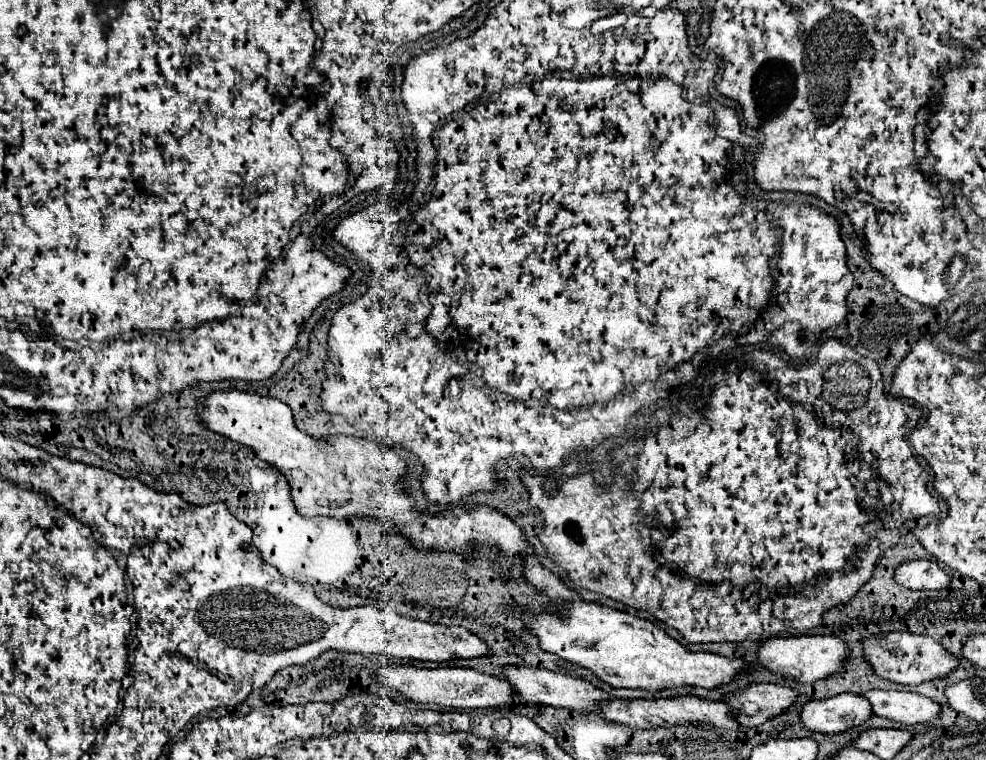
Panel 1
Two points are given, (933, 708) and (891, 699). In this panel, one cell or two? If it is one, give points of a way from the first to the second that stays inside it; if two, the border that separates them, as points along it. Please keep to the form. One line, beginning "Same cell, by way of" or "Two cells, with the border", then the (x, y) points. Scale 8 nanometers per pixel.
Same cell, by way of (912, 701)

